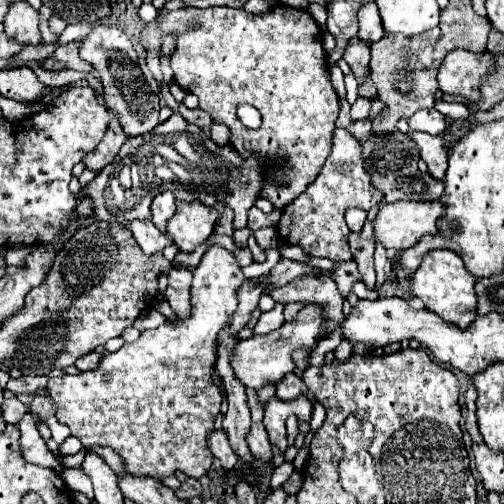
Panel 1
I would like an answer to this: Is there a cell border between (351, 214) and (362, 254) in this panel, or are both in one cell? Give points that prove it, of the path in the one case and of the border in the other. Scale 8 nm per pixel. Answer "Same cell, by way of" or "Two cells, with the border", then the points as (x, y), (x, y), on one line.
Two cells, with the border (351, 232), (359, 233), (360, 231), (362, 231), (365, 222), (367, 221)

